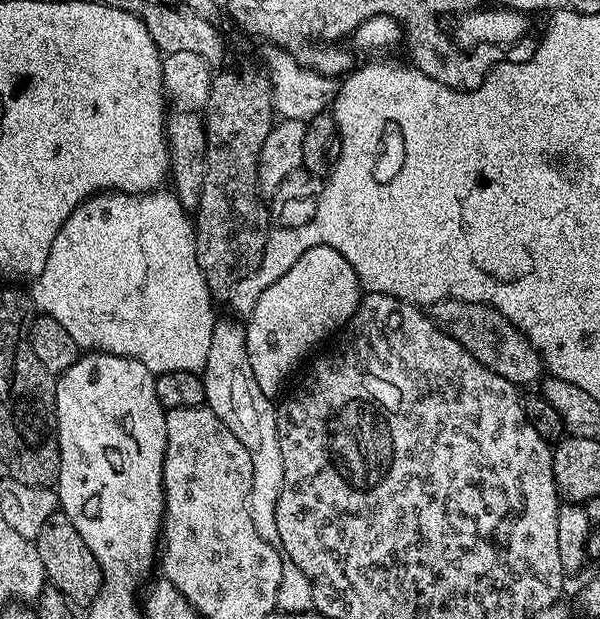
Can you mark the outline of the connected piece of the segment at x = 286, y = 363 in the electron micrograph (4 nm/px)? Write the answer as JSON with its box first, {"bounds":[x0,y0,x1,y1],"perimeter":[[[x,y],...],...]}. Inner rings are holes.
{"bounds":[246,246,361,396],"perimeter":[[[314,246],[277,280],[277,284],[269,284],[265,292],[261,292],[261,300],[257,300],[257,308],[246,319],[247,347],[249,348],[249,368],[253,368],[253,376],[257,376],[257,388],[268,396],[275,393],[287,382],[287,377],[299,366],[299,361],[314,348],[318,342],[323,342],[331,333],[342,331],[349,319],[355,315],[359,307],[361,287],[357,280],[357,272],[353,272],[353,264],[337,252],[337,248]]]}

